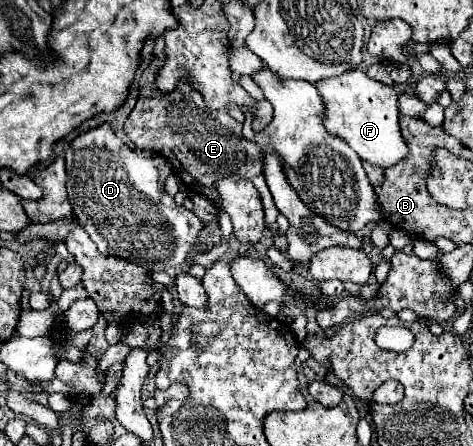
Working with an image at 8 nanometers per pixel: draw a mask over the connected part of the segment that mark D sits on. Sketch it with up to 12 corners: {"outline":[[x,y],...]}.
{"outline":[[109,125],[65,155],[79,225],[147,271],[185,263],[201,221],[171,165]]}

